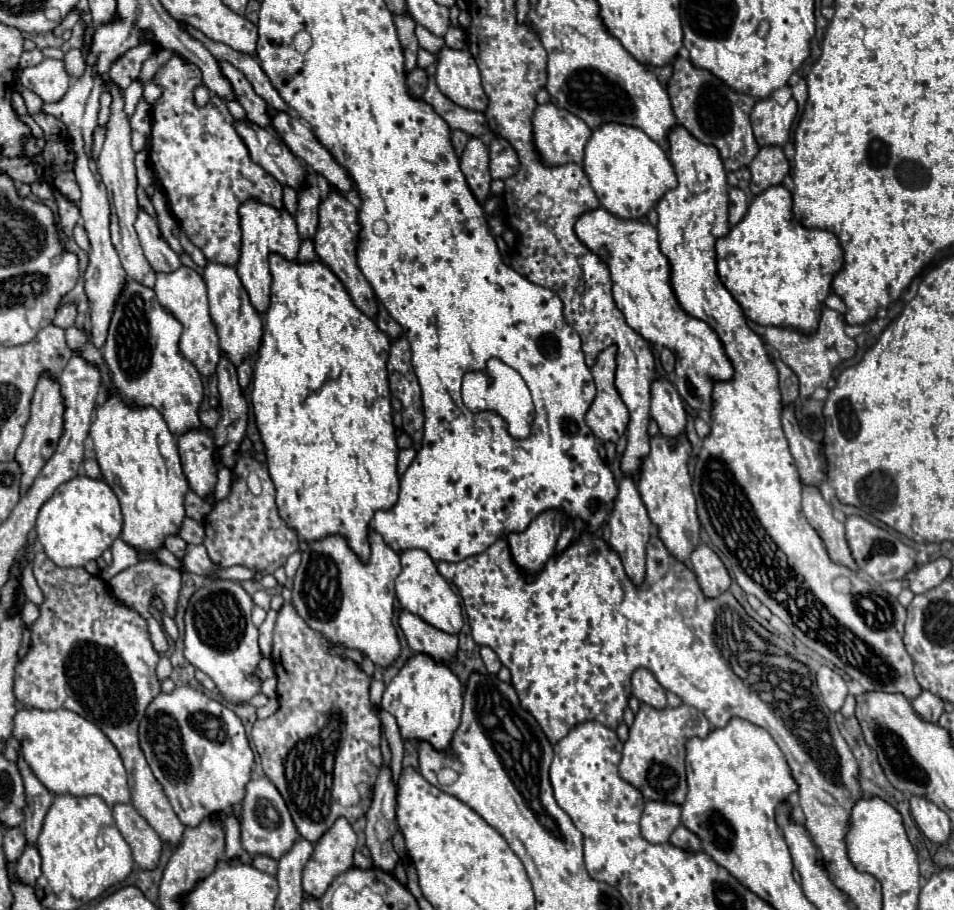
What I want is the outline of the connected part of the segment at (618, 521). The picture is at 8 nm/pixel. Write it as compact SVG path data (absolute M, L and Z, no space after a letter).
M622 477L622 481L618 483L618 495L616 495L610 519L608 519L608 529L610 529L612 549L618 551L628 577L636 585L640 585L644 581L644 573L646 573L646 543L650 539L652 521L648 517L648 511L646 511L642 499L640 499L636 483L630 477Z

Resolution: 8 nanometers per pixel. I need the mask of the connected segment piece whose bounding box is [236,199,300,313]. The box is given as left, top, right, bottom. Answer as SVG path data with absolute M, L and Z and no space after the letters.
M248 199L240 205L240 229L242 229L242 249L238 259L238 275L250 295L250 301L258 313L266 313L270 305L270 269L268 269L268 255L280 253L286 259L296 259L300 249L300 237L296 231L296 221L286 209L276 209L272 205L260 203L256 199Z

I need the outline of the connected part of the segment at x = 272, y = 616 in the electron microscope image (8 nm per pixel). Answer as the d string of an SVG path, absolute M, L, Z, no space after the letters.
M268 611L266 621L260 625L260 639L272 639L272 629L276 621L276 611Z

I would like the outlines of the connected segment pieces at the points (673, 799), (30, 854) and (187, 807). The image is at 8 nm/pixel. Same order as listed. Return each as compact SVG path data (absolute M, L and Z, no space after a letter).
M640 705L634 723L628 733L628 741L622 749L620 761L620 777L632 783L640 793L650 801L668 801L668 803L684 803L688 785L686 785L686 769L684 769L684 745L690 737L706 737L710 733L710 723L698 709L690 705L680 707L664 707L654 709L650 705Z
M26 845L22 857L16 863L16 871L12 881L20 881L24 885L36 885L36 879L40 877L40 855L38 849L32 845Z
M178 685L172 693L160 693L148 705L146 715L140 721L140 747L152 773L162 783L174 813L184 825L198 825L212 813L220 813L224 817L232 811L236 817L240 817L240 803L244 799L244 785L250 781L254 753L248 745L244 725L232 709L190 685Z

